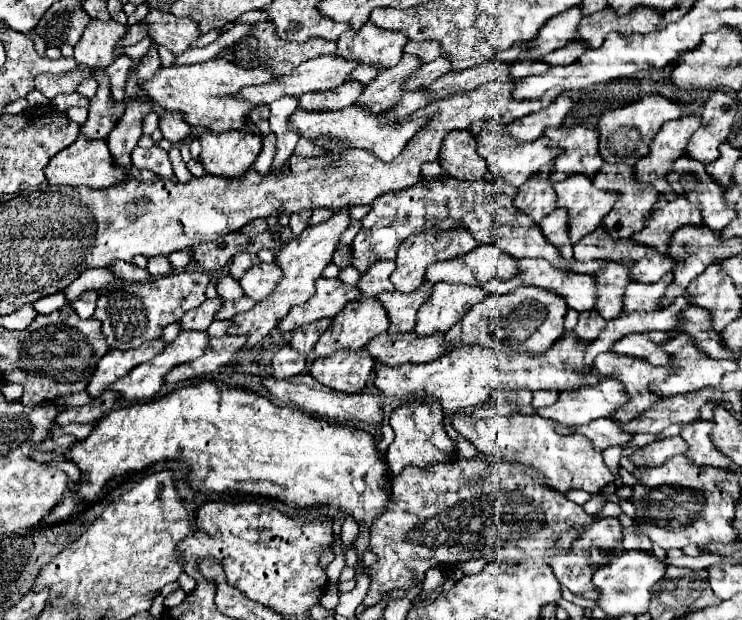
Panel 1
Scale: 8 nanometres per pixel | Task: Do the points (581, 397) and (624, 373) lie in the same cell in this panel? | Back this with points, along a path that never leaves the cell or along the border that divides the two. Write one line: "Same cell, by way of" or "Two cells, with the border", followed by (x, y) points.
Two cells, with the border (600, 378), (615, 378), (622, 384), (623, 389), (628, 395), (628, 401), (609, 417)

